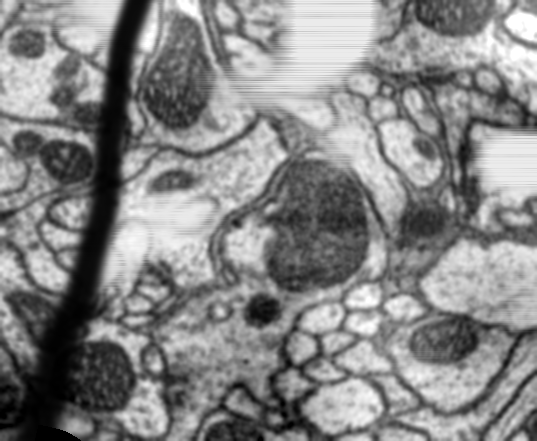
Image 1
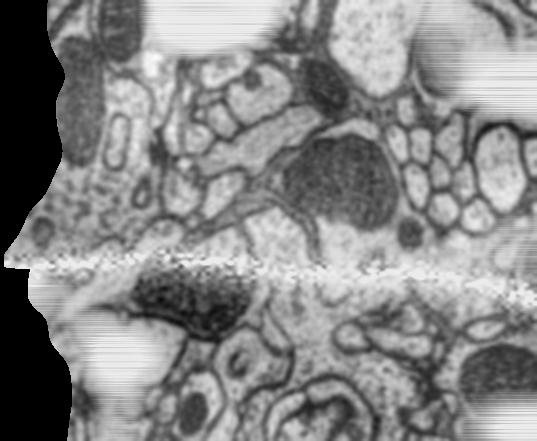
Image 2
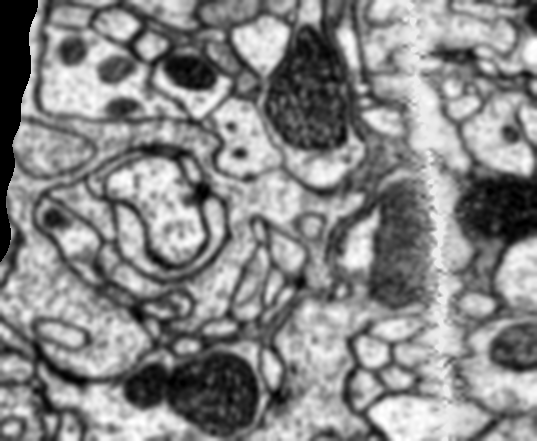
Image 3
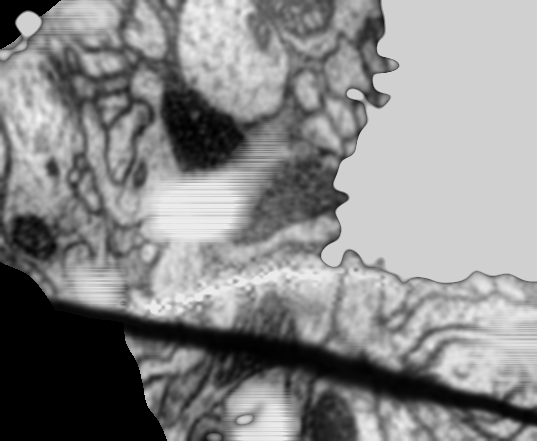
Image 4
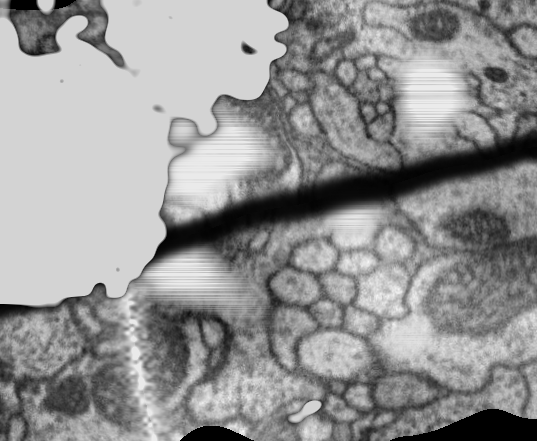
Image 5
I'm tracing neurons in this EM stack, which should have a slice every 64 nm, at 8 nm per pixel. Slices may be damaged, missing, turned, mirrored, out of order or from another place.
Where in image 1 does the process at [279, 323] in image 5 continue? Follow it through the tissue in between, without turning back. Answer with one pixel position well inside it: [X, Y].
[291, 386]

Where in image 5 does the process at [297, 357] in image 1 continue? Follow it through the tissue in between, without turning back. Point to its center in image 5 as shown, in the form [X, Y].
[288, 287]

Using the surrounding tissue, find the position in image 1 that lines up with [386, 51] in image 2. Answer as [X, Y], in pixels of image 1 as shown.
[460, 290]

